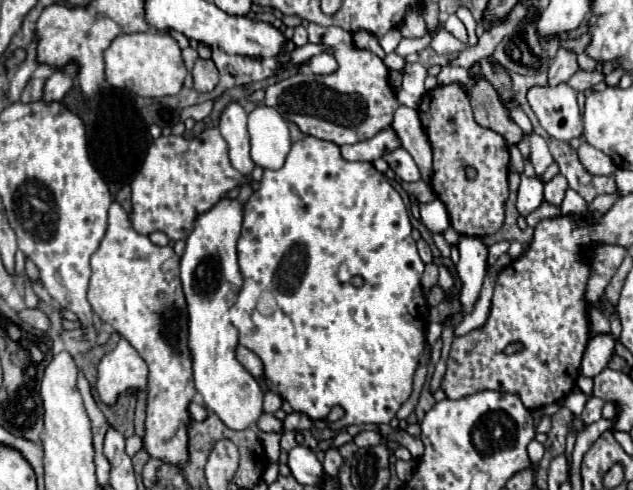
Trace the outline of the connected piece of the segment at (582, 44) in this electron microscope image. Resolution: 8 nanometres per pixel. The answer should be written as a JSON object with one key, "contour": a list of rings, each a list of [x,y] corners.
{"contour":[[[585,26],[585,34],[581,34],[577,40],[569,40],[567,48],[575,48],[575,52],[583,52],[583,50],[587,50],[589,44],[591,44],[591,34],[589,34],[589,30]]]}

